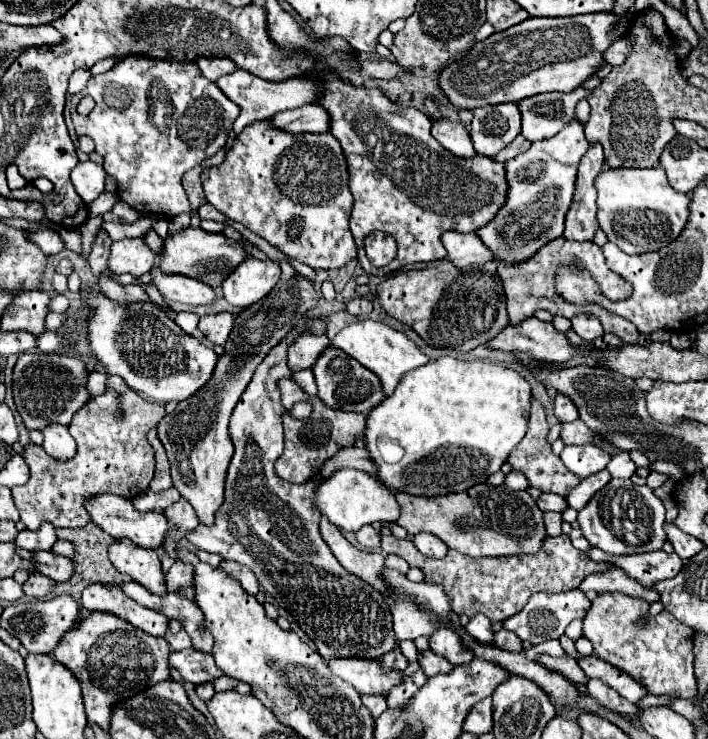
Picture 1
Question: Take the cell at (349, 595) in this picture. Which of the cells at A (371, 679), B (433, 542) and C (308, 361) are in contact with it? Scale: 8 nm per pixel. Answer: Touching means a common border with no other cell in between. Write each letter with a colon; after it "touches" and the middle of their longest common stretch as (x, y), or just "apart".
A: touches (354, 656)
B: apart
C: touches (294, 342)

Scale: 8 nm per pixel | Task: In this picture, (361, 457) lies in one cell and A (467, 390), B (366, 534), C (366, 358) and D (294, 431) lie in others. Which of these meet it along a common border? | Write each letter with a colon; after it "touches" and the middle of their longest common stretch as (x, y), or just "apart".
A: touches (371, 460)
B: apart
C: apart
D: touches (333, 455)

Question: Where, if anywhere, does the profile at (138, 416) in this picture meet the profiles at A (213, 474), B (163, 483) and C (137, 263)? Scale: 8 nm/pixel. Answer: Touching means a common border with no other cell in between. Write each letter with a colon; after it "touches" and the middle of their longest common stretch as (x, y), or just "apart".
A: touches (160, 420)
B: touches (153, 454)
C: apart

